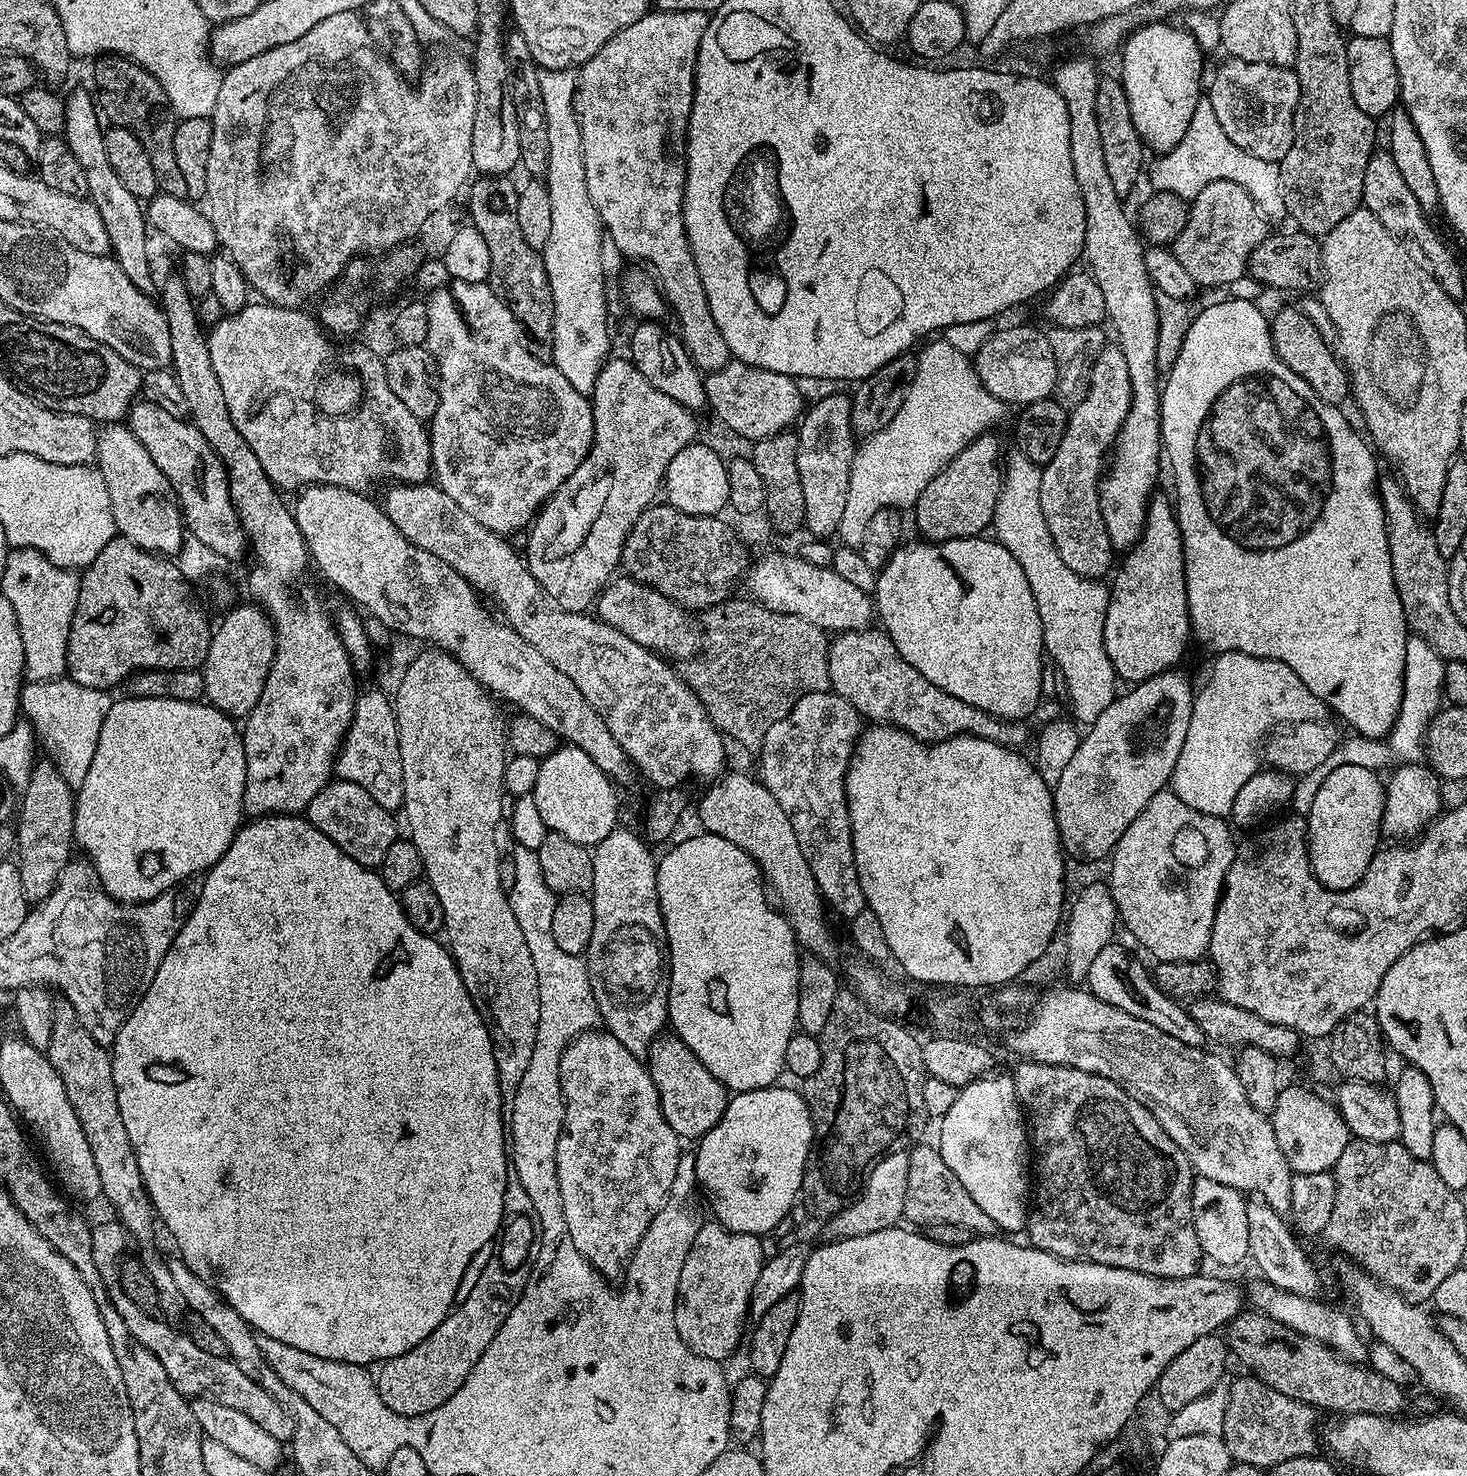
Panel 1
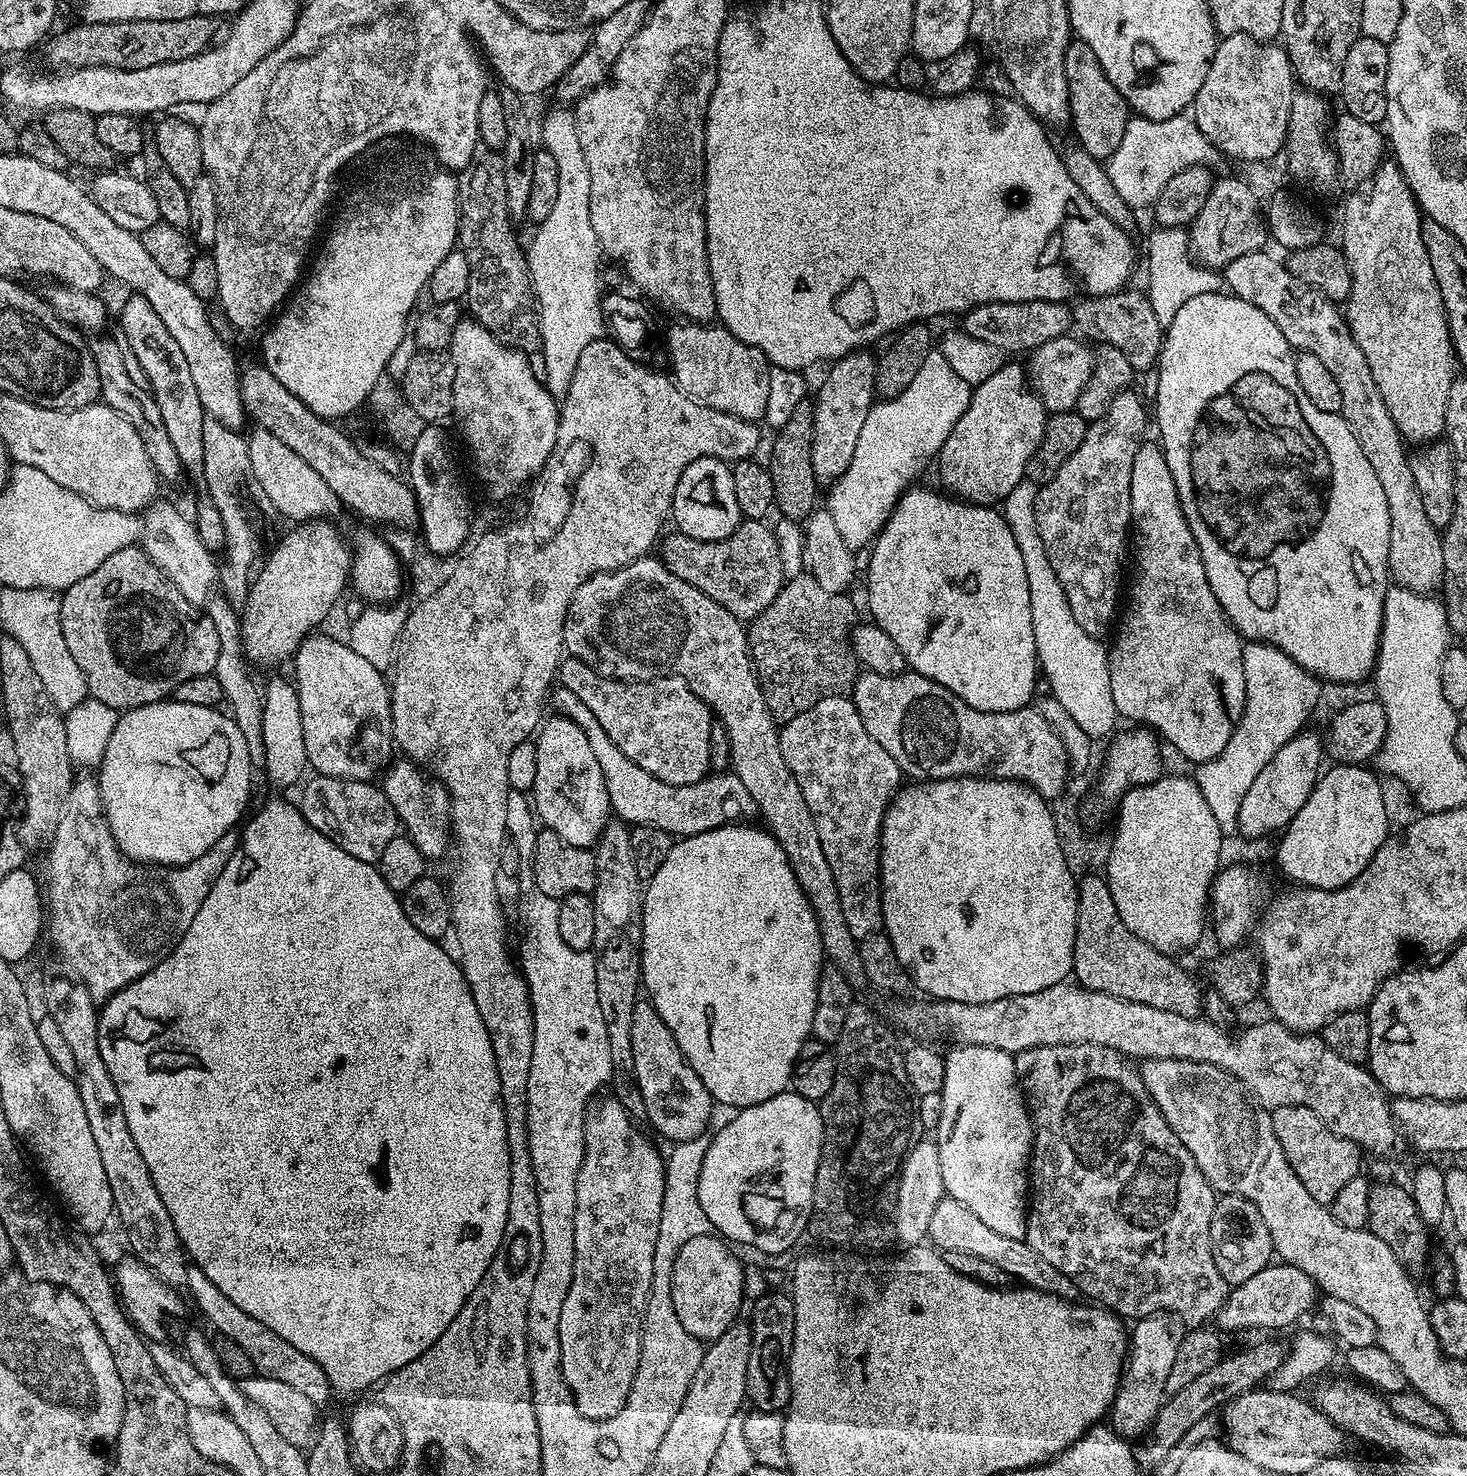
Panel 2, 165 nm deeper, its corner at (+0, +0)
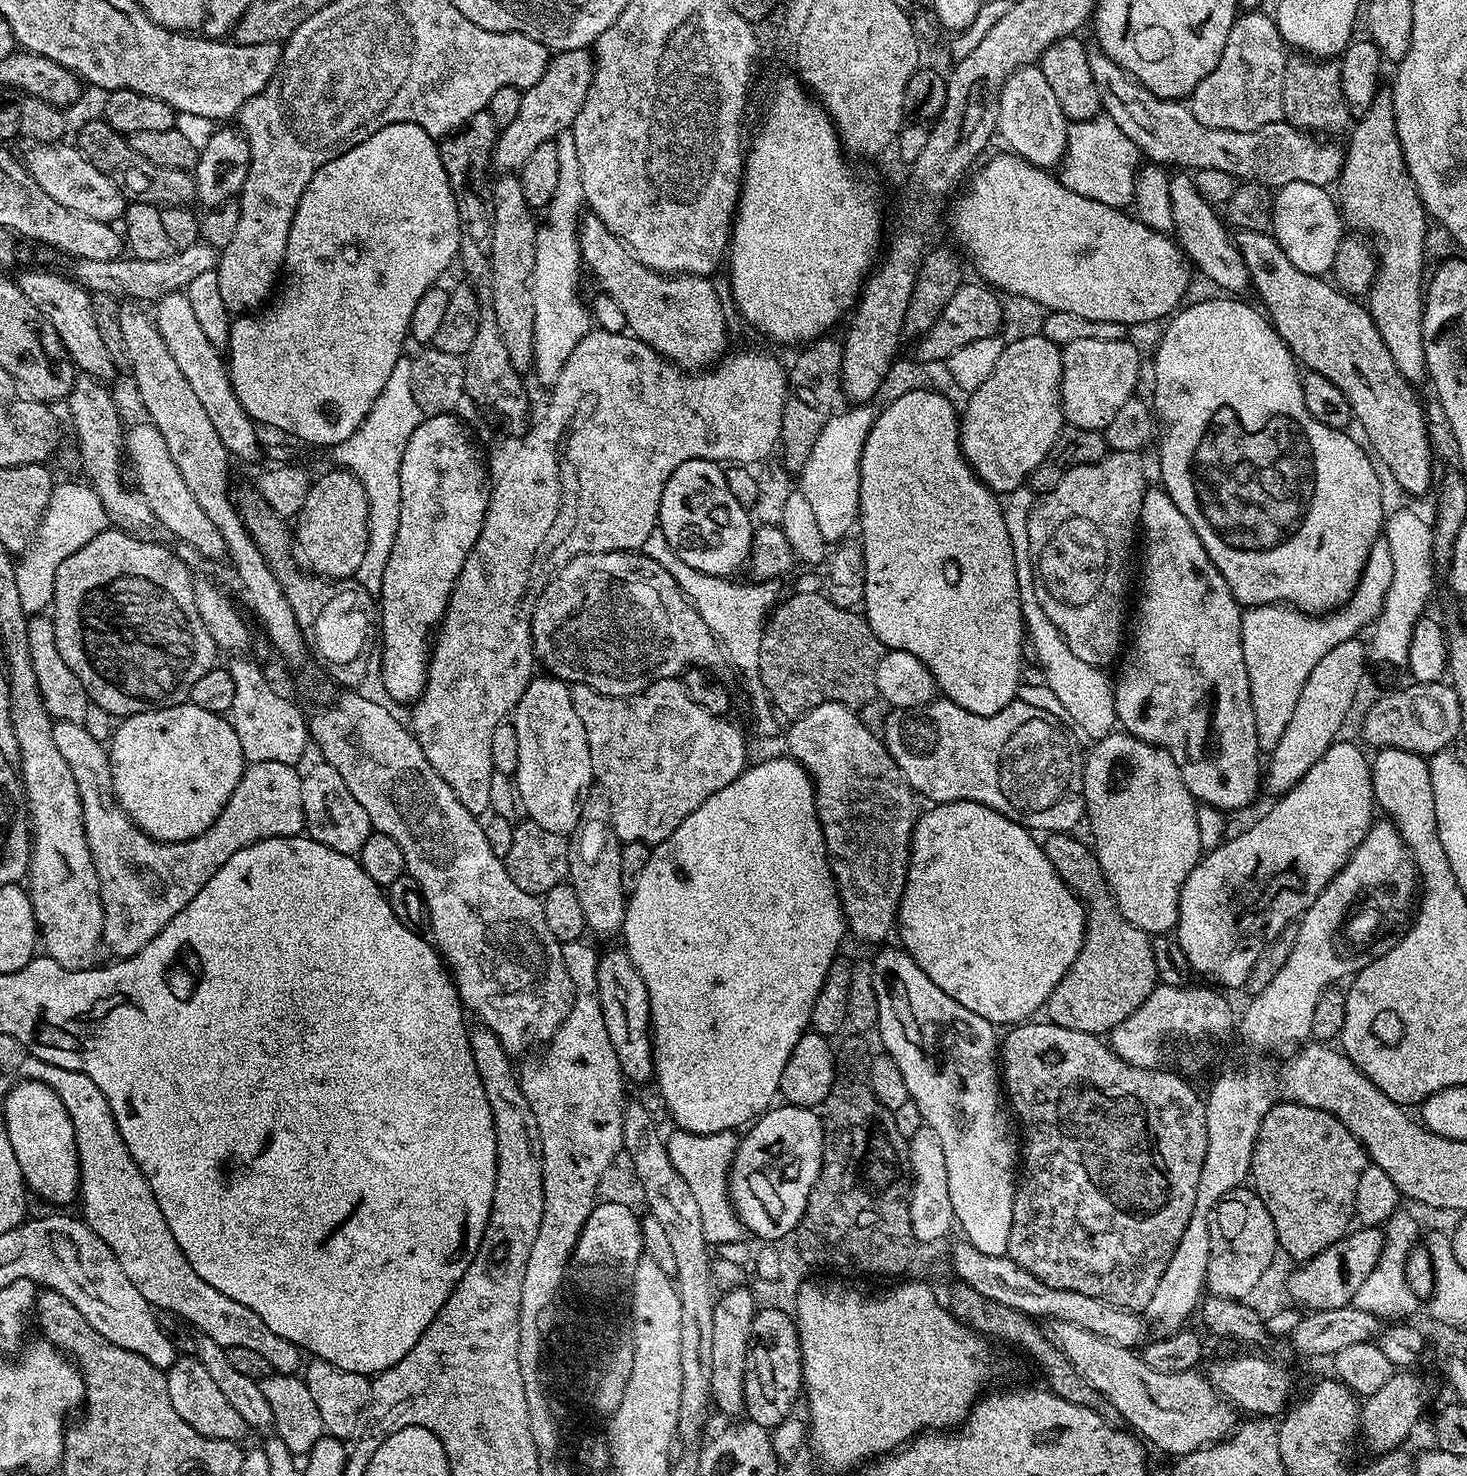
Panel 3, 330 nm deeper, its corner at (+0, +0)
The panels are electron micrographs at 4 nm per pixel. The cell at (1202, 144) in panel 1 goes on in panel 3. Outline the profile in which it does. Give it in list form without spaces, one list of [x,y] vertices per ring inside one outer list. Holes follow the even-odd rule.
[[[1101,114],[1092,120],[1069,123],[1068,149],[1064,151],[1058,179],[1070,190],[1086,198],[1094,198],[1094,202],[1124,210],[1133,203],[1136,194],[1136,173],[1141,164],[1142,153],[1134,142],[1122,134],[1111,118]]]

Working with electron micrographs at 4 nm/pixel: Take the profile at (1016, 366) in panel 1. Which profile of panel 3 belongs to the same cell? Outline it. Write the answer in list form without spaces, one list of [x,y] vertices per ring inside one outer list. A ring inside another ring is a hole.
[[[1078,338],[1078,342],[1070,342],[1063,345],[1062,348],[1062,382],[1060,383],[1060,405],[1064,408],[1065,421],[1071,427],[1081,428],[1082,430],[1101,431],[1106,426],[1110,426],[1110,422],[1114,418],[1114,414],[1118,414],[1118,410],[1122,410],[1122,406],[1126,406],[1128,400],[1133,399],[1136,383],[1140,380],[1140,352],[1130,342],[1131,339],[1122,340],[1103,340],[1102,338]]]

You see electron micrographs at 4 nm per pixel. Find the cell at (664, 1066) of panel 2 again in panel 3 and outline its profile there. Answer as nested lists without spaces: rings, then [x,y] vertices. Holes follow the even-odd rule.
[[[617,946],[609,952],[601,951],[596,961],[598,978],[598,998],[602,1006],[602,1018],[606,1022],[606,1034],[610,1034],[610,1046],[618,1054],[620,1071],[625,1081],[644,1084],[653,1079],[652,1067],[652,1019],[650,1018],[650,998],[646,994],[646,982],[634,966],[627,951]]]

